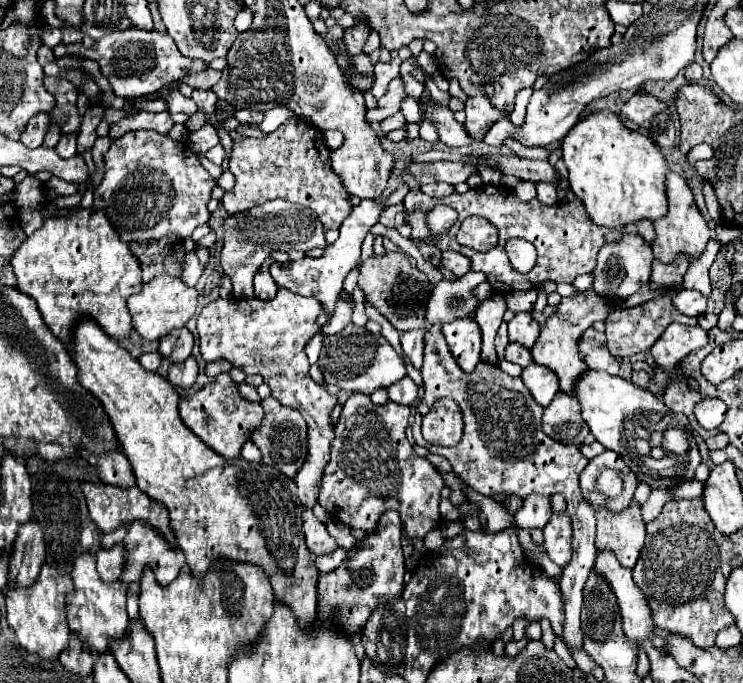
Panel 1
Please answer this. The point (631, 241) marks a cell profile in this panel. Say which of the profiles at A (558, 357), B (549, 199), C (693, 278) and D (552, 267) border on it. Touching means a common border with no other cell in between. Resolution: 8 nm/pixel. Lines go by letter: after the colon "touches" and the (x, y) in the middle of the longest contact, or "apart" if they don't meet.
A: touches (621, 298)
B: apart
C: apart
D: touches (603, 245)

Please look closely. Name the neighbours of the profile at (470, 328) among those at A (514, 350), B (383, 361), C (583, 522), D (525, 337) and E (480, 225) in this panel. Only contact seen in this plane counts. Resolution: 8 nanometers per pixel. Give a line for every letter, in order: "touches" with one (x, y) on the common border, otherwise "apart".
A: apart
B: apart
C: touches (453, 354)
D: apart
E: apart

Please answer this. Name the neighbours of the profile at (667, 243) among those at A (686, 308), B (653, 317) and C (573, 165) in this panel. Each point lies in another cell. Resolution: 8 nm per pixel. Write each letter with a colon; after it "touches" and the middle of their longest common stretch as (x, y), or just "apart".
A: apart
B: apart
C: touches (665, 197)

